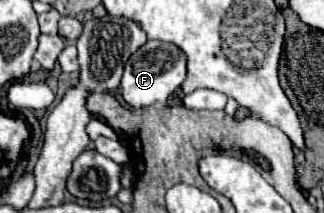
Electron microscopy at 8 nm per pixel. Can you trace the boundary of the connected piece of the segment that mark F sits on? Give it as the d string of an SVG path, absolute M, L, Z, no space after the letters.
M148 40L126 62L124 76L120 80L120 92L122 98L132 108L144 108L158 102L164 104L174 94L174 90L180 88L184 80L186 80L186 54L176 44L162 42L162 40Z

